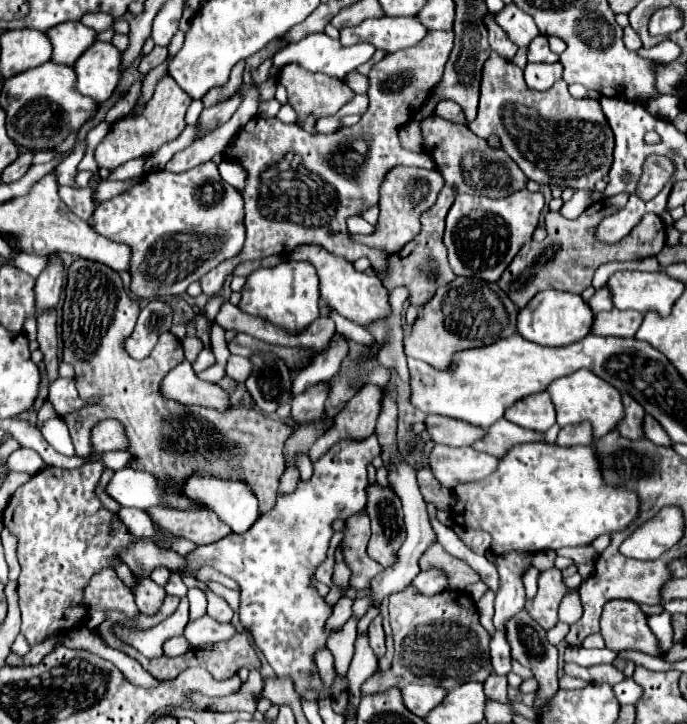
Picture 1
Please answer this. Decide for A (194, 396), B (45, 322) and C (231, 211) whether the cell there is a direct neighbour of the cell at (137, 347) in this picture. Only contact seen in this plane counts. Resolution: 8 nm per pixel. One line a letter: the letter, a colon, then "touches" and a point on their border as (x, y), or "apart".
A: apart
B: apart
C: touches (156, 297)

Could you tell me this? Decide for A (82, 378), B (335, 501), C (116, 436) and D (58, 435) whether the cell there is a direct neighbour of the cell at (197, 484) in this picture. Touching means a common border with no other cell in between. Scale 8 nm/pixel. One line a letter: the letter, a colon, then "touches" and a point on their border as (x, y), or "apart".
A: touches (219, 478)
B: touches (249, 527)
C: apart
D: apart

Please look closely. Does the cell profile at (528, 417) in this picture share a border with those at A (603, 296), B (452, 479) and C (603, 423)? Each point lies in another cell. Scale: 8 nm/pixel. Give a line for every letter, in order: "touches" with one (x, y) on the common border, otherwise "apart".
A: apart
B: apart
C: touches (553, 405)

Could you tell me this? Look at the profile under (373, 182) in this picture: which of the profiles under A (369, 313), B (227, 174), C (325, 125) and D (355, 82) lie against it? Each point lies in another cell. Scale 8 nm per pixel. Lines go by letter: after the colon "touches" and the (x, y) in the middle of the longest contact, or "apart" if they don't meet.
A: touches (321, 248)
B: touches (242, 167)
C: touches (328, 132)
D: touches (368, 85)

